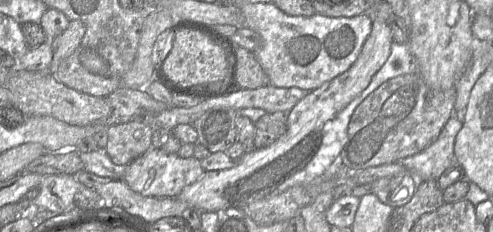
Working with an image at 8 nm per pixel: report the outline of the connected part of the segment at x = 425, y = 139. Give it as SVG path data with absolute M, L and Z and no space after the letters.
M418 72L385 81L354 110L348 124L347 139L339 155L340 163L347 168L372 168L383 164L399 163L402 158L425 150L437 140L453 114L456 98L455 86L447 90L432 89Z

